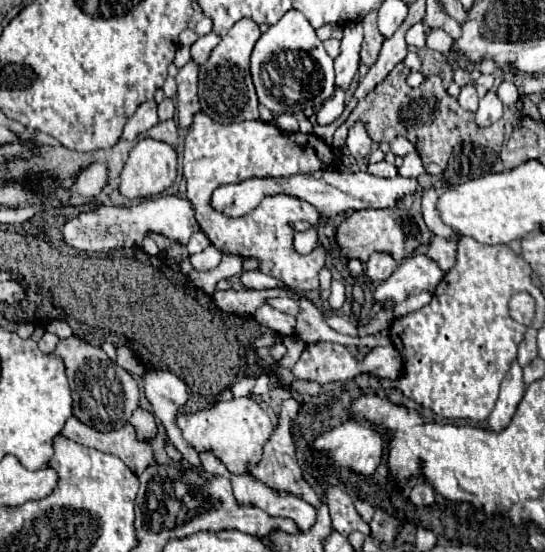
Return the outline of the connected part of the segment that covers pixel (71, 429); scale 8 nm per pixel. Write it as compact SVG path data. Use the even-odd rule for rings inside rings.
M73 416L67 420L61 434L83 446L119 456L135 474L141 474L147 466L155 462L151 440L139 440L131 424L125 424L121 430L99 432L91 426L85 426L81 420Z

